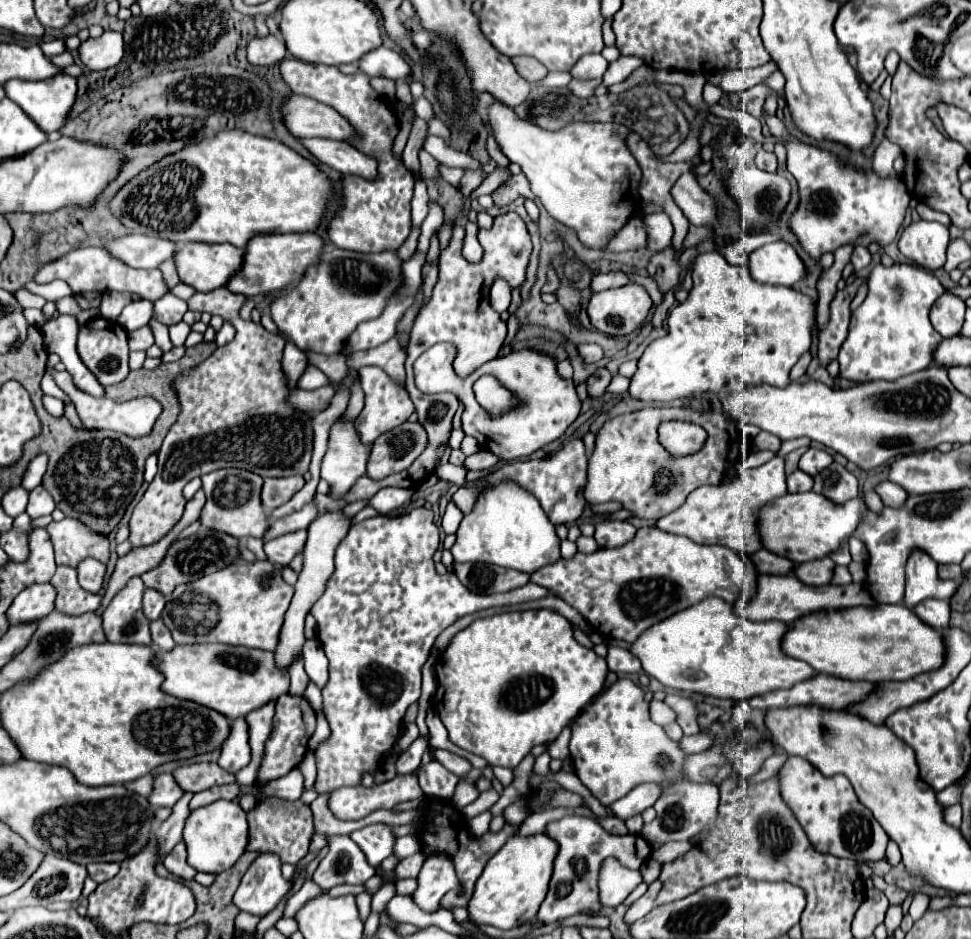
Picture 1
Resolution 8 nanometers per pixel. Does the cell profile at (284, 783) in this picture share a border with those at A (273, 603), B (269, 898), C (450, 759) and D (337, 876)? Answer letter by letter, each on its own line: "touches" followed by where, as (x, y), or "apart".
A: apart
B: apart
C: apart
D: apart

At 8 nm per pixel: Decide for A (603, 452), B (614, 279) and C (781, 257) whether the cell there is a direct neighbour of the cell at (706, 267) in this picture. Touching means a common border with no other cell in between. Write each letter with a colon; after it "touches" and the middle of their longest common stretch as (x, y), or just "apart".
A: touches (660, 403)
B: apart
C: touches (766, 283)

